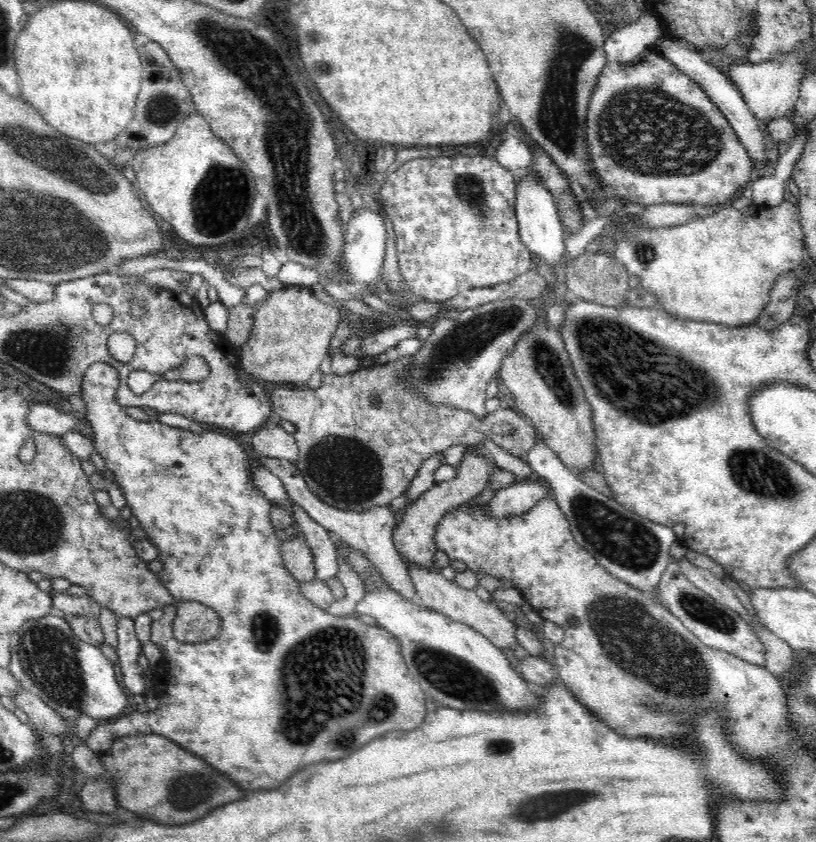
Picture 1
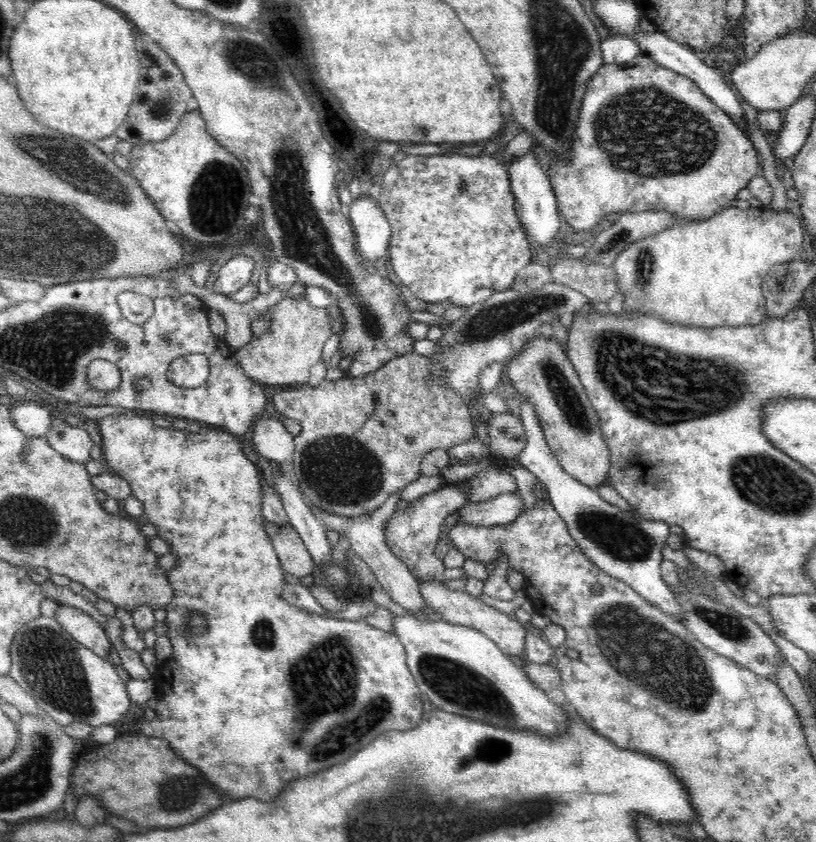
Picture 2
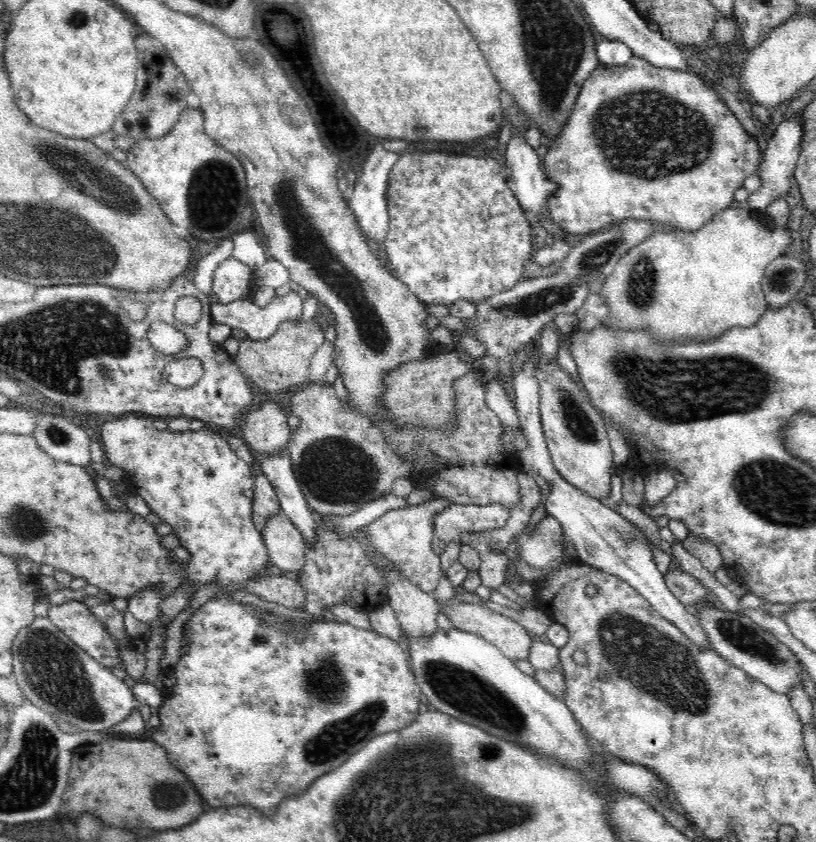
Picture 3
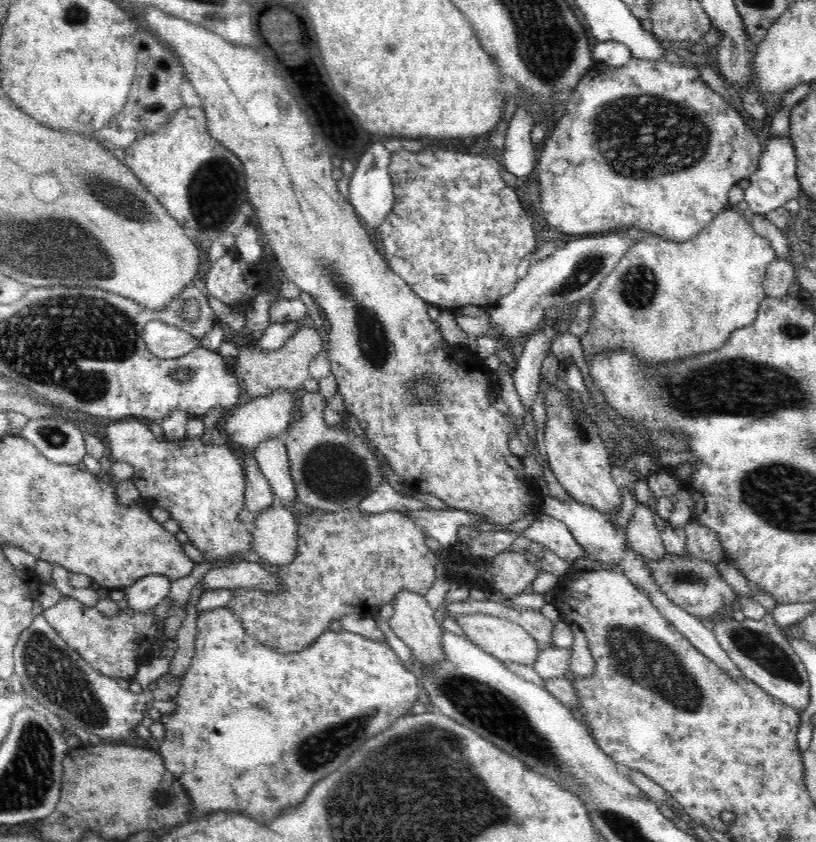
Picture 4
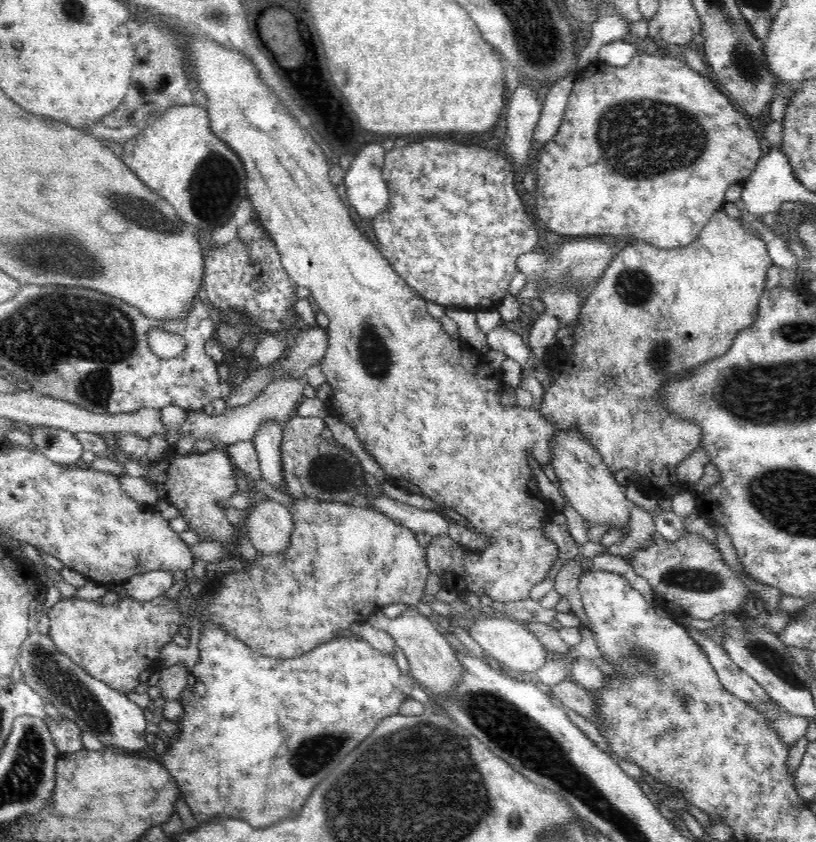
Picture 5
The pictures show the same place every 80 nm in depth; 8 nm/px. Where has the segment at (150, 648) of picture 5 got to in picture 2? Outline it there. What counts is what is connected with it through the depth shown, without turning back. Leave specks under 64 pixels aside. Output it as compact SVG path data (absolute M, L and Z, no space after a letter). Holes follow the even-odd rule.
M60 605L55 612L56 619L80 644L88 647L100 657L108 660L113 645L104 630L94 617L85 614L83 610L74 606Z

